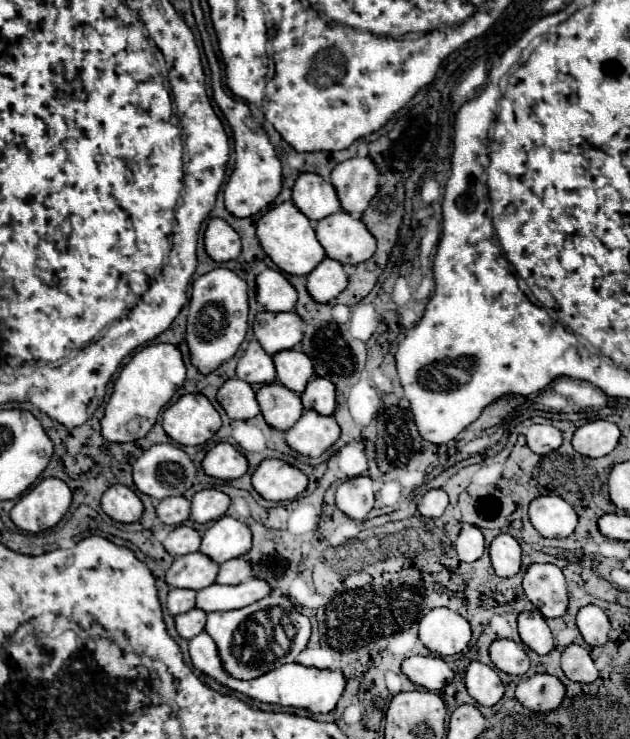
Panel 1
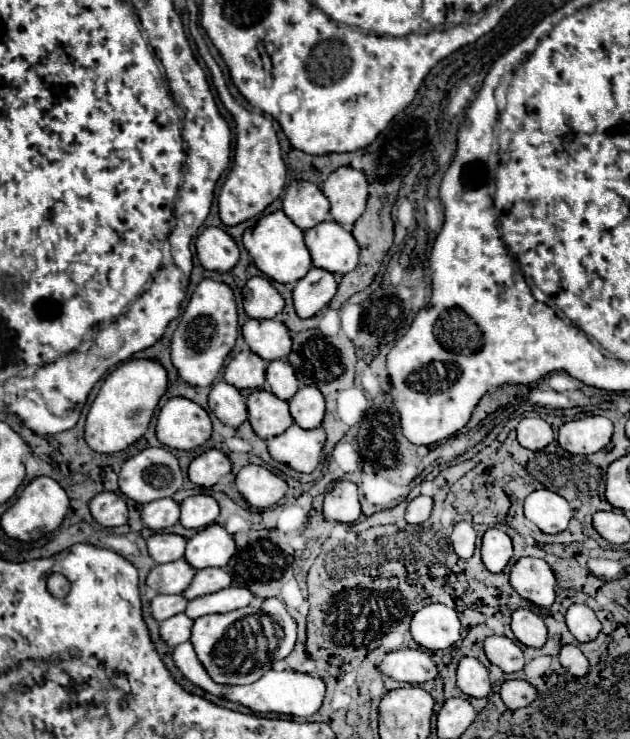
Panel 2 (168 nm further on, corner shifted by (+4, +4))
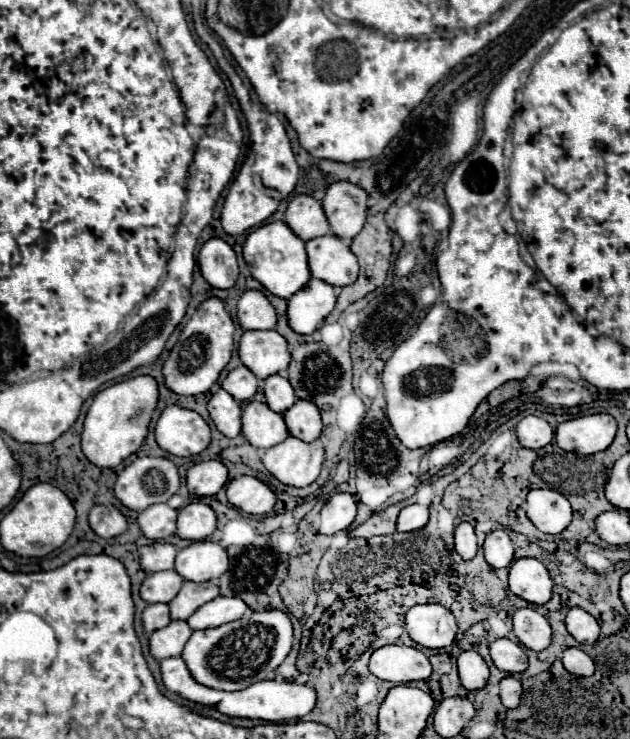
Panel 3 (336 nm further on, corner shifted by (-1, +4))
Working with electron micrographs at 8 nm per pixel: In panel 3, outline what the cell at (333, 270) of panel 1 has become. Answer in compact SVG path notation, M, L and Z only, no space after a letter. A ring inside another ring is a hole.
M310 278L304 288L300 288L288 300L288 322L298 334L312 334L318 324L334 310L336 290L324 280Z

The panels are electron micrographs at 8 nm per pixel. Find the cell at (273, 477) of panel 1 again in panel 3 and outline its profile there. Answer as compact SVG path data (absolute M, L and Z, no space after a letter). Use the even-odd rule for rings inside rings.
M248 474L232 480L226 488L226 494L234 508L246 514L254 514L254 516L264 516L272 512L278 500L270 484L258 480L256 476L248 476Z

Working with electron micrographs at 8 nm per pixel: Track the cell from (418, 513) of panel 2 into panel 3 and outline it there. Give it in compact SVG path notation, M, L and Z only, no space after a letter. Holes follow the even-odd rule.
M412 504L404 506L400 516L398 516L398 532L412 532L428 522L428 506L422 504Z

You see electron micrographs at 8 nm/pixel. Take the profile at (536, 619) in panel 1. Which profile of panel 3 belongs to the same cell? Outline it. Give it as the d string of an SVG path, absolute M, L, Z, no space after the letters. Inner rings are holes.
M528 606L516 610L514 634L530 650L544 650L552 642L552 628L548 620Z

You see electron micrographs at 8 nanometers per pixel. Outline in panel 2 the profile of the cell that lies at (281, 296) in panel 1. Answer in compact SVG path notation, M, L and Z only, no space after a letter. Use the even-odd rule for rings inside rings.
M263 276L251 278L243 286L241 294L243 294L245 314L255 320L275 318L277 314L281 314L281 310L285 306L285 300L279 296L279 292L273 288L273 284Z

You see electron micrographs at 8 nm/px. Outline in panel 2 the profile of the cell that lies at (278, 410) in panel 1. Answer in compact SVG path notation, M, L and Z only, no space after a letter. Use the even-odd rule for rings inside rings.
M255 390L249 394L247 414L253 432L263 440L283 434L293 424L289 404L267 390Z

